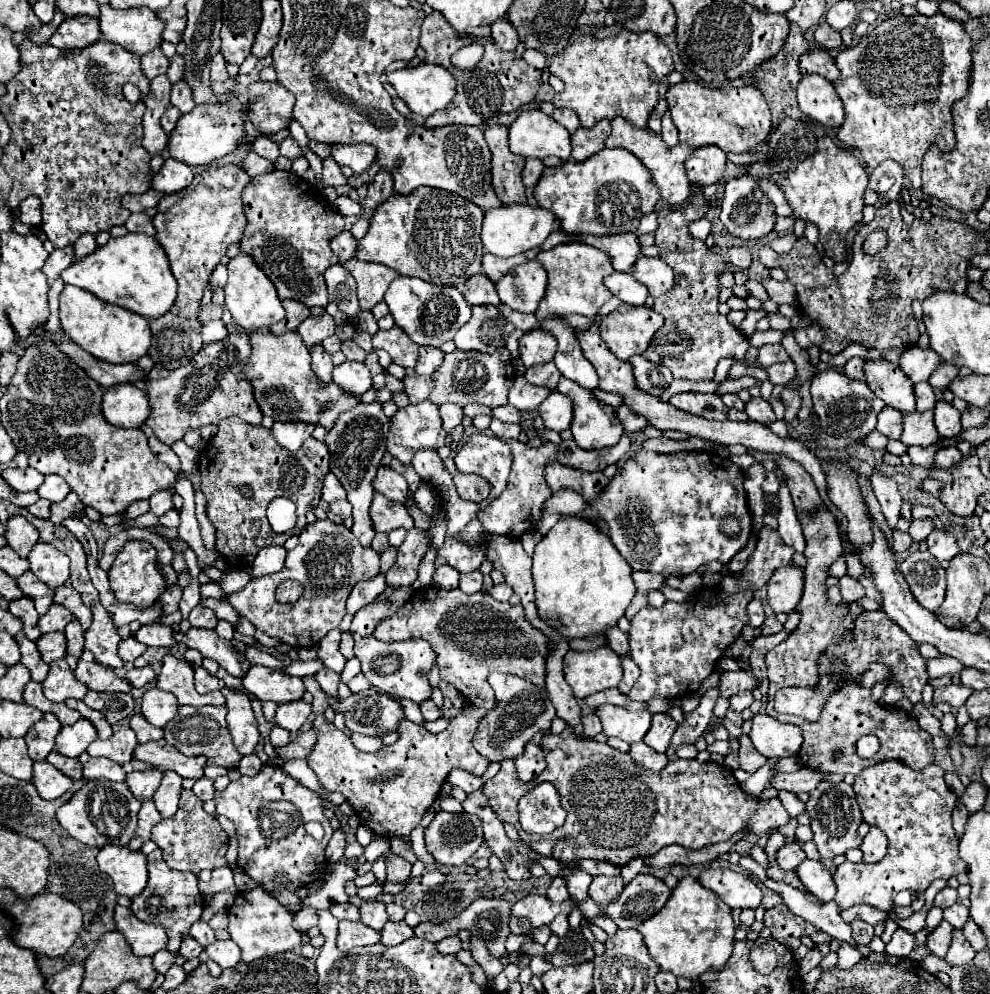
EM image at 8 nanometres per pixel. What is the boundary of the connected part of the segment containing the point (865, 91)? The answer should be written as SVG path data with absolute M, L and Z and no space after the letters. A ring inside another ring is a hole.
M935 13L933 17L925 17L925 15L911 15L911 17L905 17L905 15L895 15L895 17L889 17L887 21L879 23L877 27L873 27L855 47L851 49L843 49L837 57L835 57L835 63L841 71L841 77L835 81L835 91L839 93L843 105L845 105L845 121L837 133L837 137L853 147L853 149L859 149L867 167L877 167L881 161L885 159L893 159L897 161L903 169L905 169L905 175L909 177L911 185L915 189L921 187L921 161L923 161L923 155L925 151L929 149L931 143L935 143L941 151L951 151L955 147L955 133L953 133L953 121L951 121L951 107L955 101L963 99L965 93L967 93L967 87L969 87L969 77L971 77L971 37L965 33L963 29L963 23L961 21L955 21L955 19L949 19L945 17L943 13Z

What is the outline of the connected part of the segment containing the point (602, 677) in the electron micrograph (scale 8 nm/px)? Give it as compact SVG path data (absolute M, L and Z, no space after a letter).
M599 647L593 651L569 649L563 661L563 673L575 697L583 699L591 693L617 687L623 669L619 655L611 647Z

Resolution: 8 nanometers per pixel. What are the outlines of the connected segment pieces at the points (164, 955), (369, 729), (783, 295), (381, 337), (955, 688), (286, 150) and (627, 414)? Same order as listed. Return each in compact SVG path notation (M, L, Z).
M163 949L163 951L159 951L159 953L153 957L153 967L155 967L159 973L165 973L165 971L175 963L177 955L179 955L179 953L169 953L167 949Z
M373 687L361 693L353 693L349 699L335 703L333 709L345 713L345 725L349 731L375 737L395 731L397 725L405 719L401 703Z
M767 279L763 285L765 285L765 289L767 289L767 295L769 295L777 305L787 303L787 305L791 305L791 307L797 307L797 293L793 291L793 283Z
M395 325L387 331L379 329L373 335L373 345L375 349L385 349L393 363L401 367L415 367L415 361L419 357L419 345L413 345L413 341Z
M947 685L947 687L939 687L935 689L935 695L933 695L933 703L949 703L951 707L961 707L967 697L973 693L973 689L969 687L963 687L963 685Z
M289 135L289 137L285 138L280 143L280 154L281 156L284 156L291 161L297 157L302 156L302 152L299 148L298 143L291 135Z
M619 405L615 409L615 413L617 413L617 417L621 417L625 431L639 431L639 429L647 427L647 421L641 415L635 415L633 411L629 411L629 407L625 407L625 405Z

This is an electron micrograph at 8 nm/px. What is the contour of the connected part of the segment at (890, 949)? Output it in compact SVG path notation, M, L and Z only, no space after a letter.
M901 927L893 933L891 941L885 945L885 951L895 957L909 957L911 949L913 949L913 933Z

